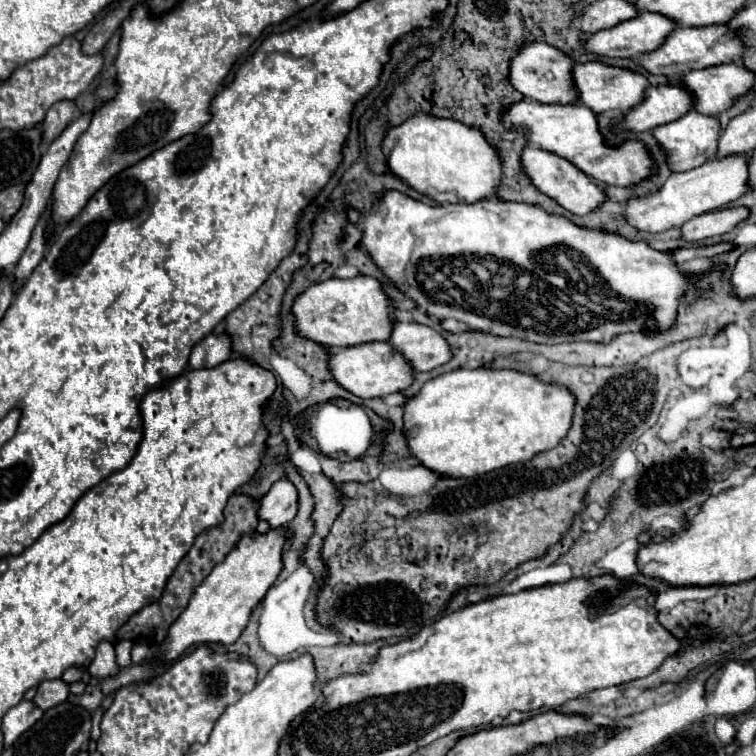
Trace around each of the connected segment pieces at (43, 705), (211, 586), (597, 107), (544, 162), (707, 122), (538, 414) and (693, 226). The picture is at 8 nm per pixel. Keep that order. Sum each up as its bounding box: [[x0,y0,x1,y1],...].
[[33,678,69,710],[157,528,287,660],[573,60,649,114],[521,144,607,214],[653,108,721,172],[405,368,577,478],[681,206,751,242]]

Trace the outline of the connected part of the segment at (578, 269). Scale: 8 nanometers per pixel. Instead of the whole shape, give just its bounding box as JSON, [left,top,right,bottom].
[361,190,691,344]

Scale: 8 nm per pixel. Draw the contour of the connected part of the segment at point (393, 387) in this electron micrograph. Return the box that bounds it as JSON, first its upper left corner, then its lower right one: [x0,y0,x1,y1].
[329,342,413,398]

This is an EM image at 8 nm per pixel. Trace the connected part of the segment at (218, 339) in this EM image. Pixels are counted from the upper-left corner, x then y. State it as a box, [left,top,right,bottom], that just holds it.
[189,332,231,370]

